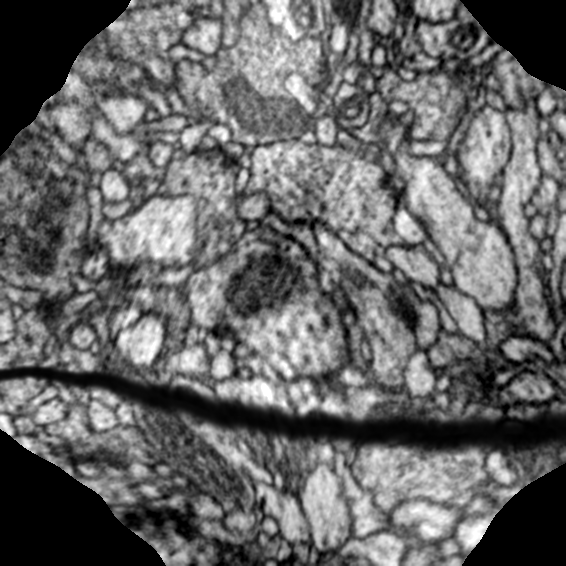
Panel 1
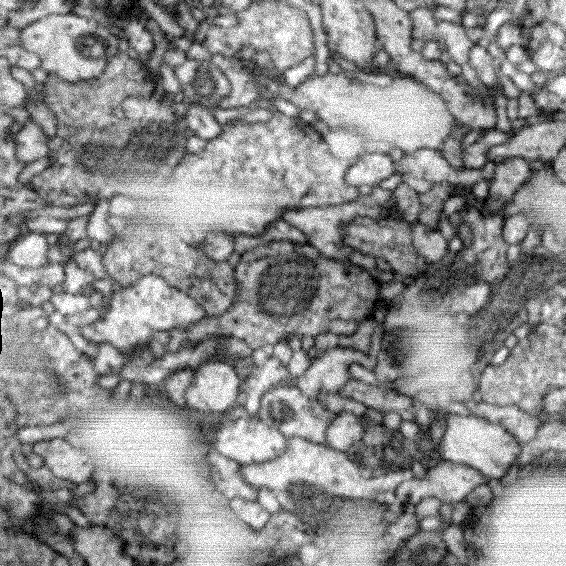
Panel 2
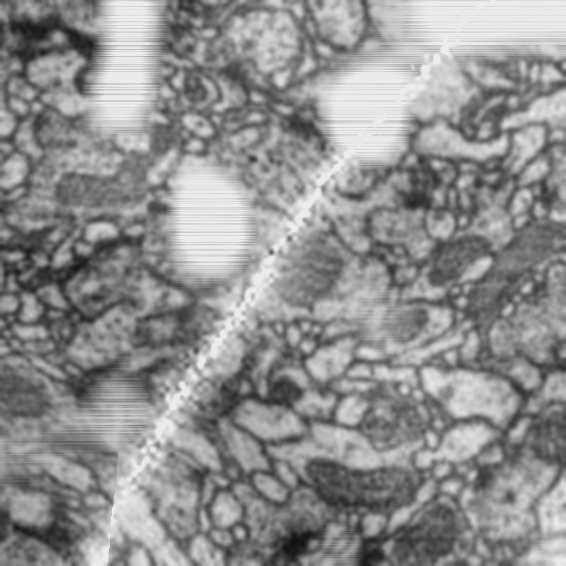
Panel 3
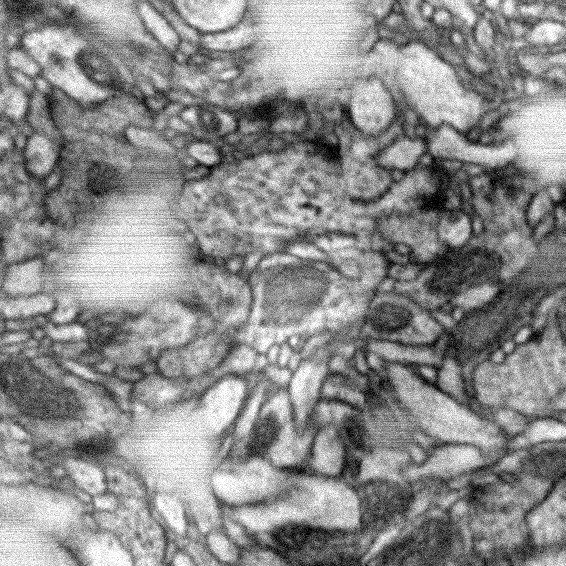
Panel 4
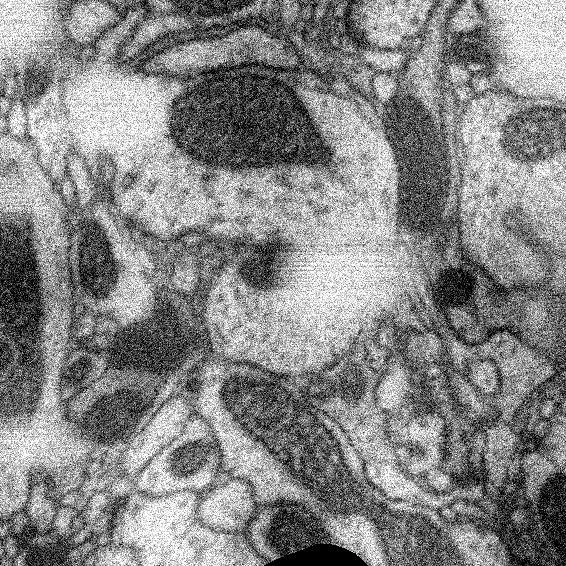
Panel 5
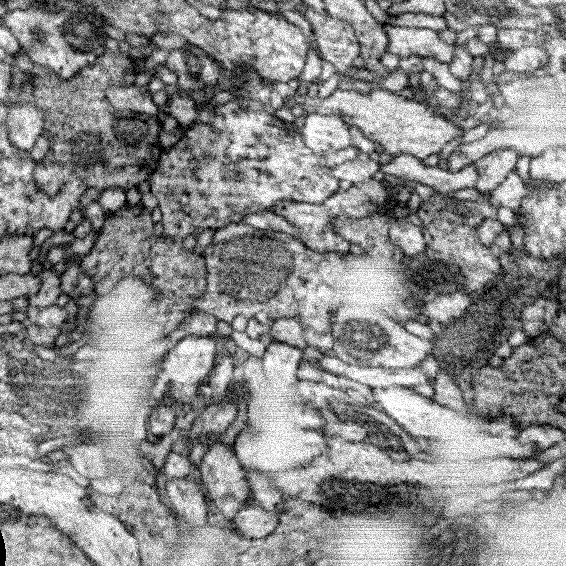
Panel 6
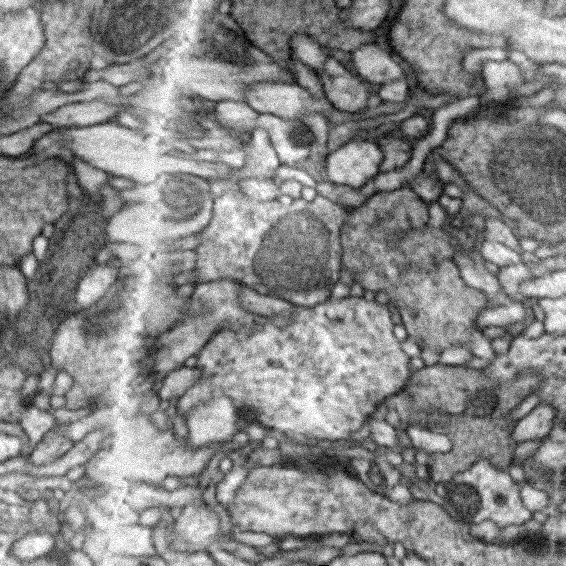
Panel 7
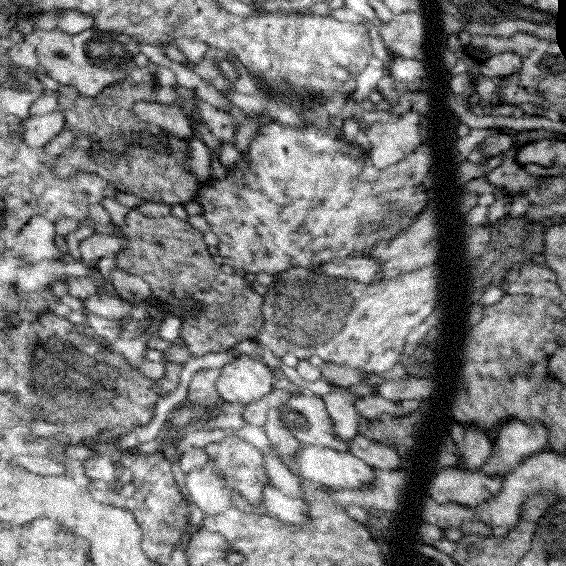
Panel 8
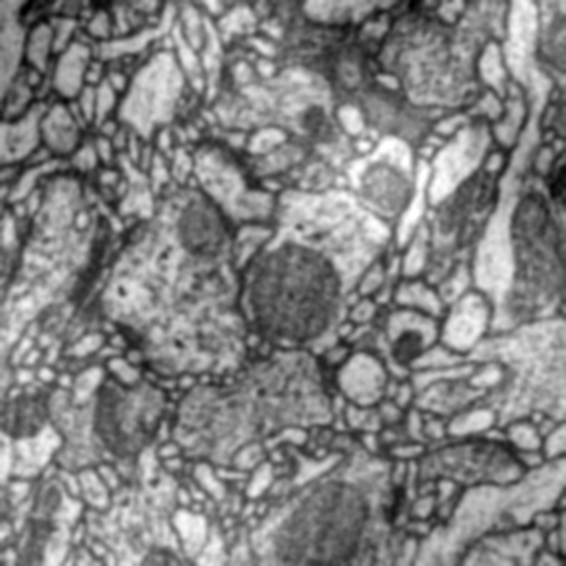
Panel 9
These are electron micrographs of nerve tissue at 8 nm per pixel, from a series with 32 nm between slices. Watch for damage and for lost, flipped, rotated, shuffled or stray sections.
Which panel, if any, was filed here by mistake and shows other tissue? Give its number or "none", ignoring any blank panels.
5

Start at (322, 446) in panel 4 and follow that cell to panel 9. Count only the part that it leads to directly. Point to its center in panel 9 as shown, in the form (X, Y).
(459, 281)

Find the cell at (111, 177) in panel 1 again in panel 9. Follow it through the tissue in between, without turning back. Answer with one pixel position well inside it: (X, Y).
(262, 479)

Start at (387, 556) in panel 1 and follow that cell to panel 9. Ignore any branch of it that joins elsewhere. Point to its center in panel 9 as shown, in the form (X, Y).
(490, 65)

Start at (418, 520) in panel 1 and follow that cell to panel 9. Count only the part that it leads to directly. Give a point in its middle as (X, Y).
(453, 4)

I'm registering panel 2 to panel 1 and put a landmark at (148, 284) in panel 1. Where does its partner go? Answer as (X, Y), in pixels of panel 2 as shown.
(180, 347)

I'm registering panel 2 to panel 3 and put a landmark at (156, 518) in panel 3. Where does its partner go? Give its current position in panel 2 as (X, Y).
(130, 555)

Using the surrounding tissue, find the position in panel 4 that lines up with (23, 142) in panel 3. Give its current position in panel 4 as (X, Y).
(40, 124)

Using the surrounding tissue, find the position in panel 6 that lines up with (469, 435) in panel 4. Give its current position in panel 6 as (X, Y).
(506, 449)

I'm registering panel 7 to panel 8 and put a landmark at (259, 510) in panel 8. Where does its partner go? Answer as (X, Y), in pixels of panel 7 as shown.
(326, 51)

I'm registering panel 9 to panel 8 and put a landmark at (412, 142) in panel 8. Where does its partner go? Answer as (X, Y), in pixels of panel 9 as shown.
(145, 178)

